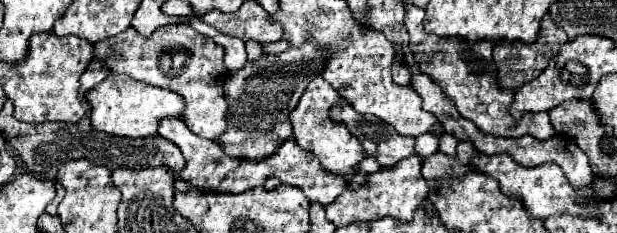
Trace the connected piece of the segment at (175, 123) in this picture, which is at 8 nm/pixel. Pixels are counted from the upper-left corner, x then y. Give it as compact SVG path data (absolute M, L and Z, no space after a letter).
M164 118L164 120L160 122L160 126L158 126L158 134L160 134L162 138L174 142L174 144L180 148L180 152L182 152L182 156L184 156L184 160L186 160L186 166L184 166L184 170L180 170L178 176L184 178L184 182L188 182L188 184L194 186L194 188L216 190L216 186L220 186L220 182L224 180L224 176L226 176L230 170L234 170L234 168L242 162L242 158L232 158L232 156L228 156L228 154L224 152L224 148L222 148L218 142L204 140L204 138L196 136L192 130L188 130L186 122L180 120L180 118Z

